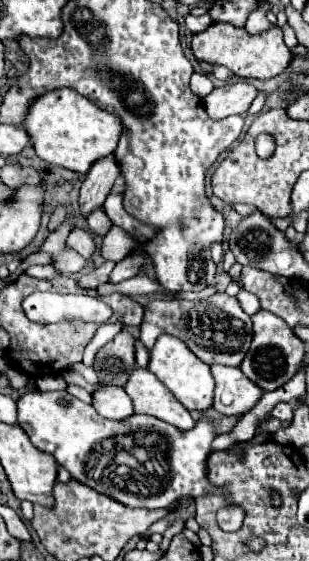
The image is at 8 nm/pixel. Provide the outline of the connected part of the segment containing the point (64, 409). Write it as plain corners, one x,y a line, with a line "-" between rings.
29,378
27,384
31,386
31,390
17,400
17,424
27,432
27,436
39,450
53,454
55,460
65,466
75,480
85,482
101,494
125,502
131,508
165,508
183,496
197,498
201,494
225,494
223,486
211,484
205,474
207,456
211,454
211,444
217,436
215,422
205,412
191,430
183,432
173,424
143,414
133,414
125,420
107,420
99,416
91,404
81,402
65,390
41,392
35,386
35,378

